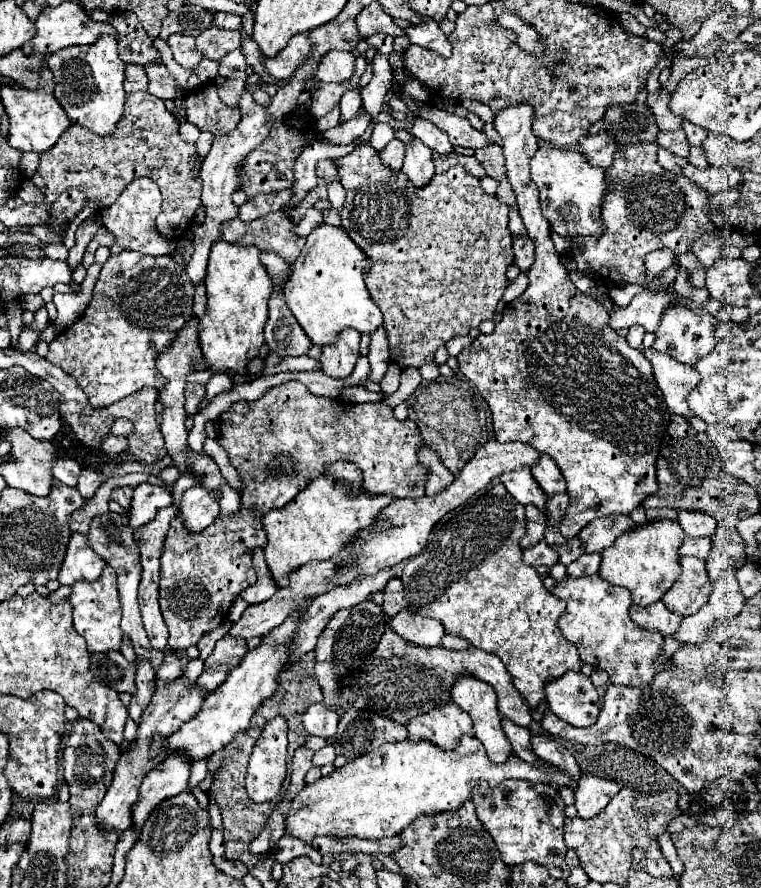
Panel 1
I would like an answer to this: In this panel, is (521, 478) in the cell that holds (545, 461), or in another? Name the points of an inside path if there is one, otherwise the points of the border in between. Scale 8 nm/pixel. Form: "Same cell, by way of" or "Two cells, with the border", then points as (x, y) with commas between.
Two cells, with the border (531, 467), (531, 473), (534, 477), (534, 480), (538, 482), (539, 487), (542, 488), (542, 490), (546, 493), (547, 497)

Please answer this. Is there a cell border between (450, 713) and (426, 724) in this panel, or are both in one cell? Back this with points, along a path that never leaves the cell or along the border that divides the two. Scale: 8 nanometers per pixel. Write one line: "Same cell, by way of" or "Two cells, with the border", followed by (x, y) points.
Same cell, by way of (445, 723)

